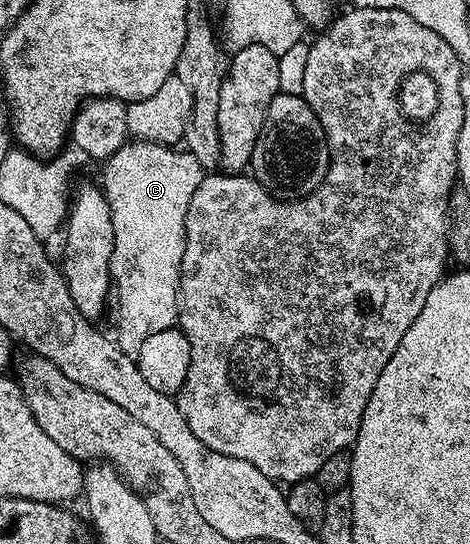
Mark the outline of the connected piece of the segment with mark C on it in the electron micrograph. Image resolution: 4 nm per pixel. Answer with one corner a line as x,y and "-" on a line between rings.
131,139
101,165
106,200
110,203
115,226
115,248
110,260
112,285
119,291
120,312
116,317
116,342
125,352
136,354
152,334
175,327
178,318
178,279
182,273
182,255
186,244
188,202
200,186
204,169
192,153
178,146

